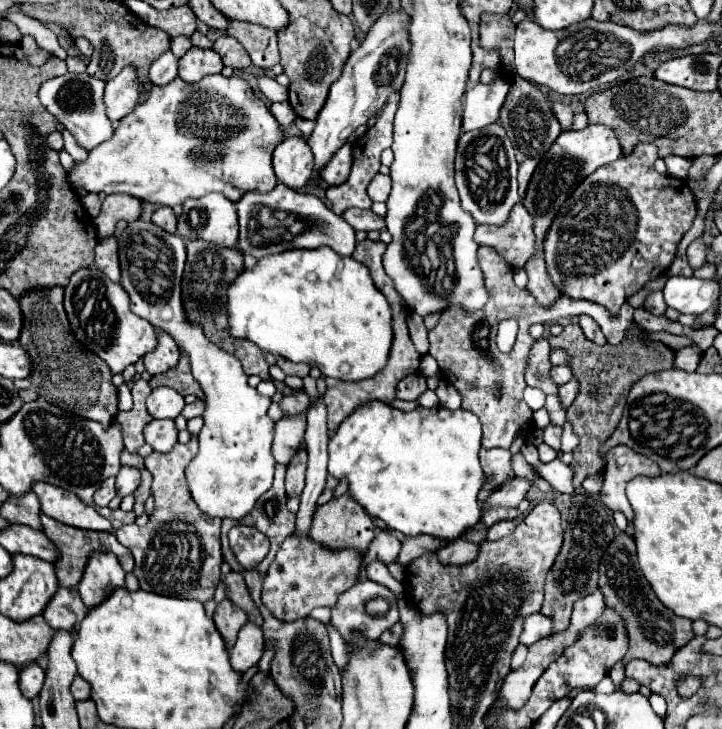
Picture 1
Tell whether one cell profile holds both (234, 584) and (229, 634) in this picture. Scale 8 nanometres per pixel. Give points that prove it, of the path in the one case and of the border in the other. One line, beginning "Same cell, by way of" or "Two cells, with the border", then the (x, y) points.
Two cells, with the border (226, 599), (230, 600), (230, 602), (236, 608), (239, 608), (240, 610), (243, 610), (246, 613), (248, 623)

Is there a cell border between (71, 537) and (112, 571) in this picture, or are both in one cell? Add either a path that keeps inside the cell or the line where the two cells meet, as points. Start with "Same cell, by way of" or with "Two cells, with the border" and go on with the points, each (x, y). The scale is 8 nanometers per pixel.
Two cells, with the border (77, 587), (82, 579), (89, 555), (95, 551), (112, 552), (112, 554), (115, 554), (125, 573)

